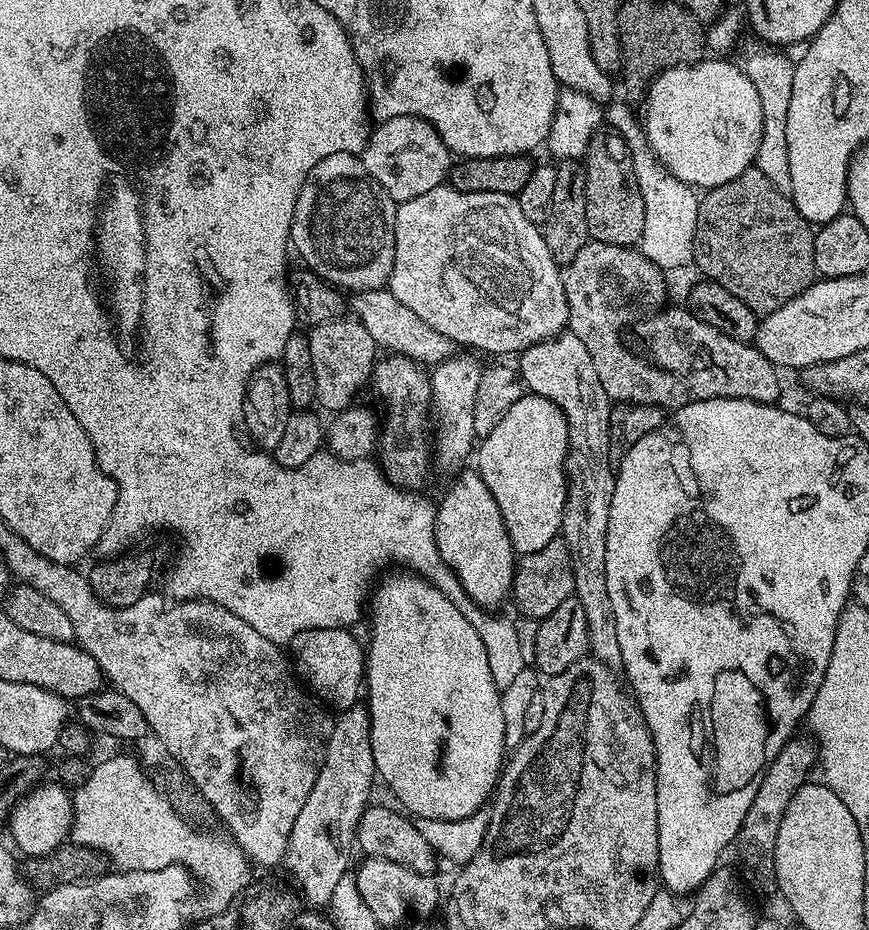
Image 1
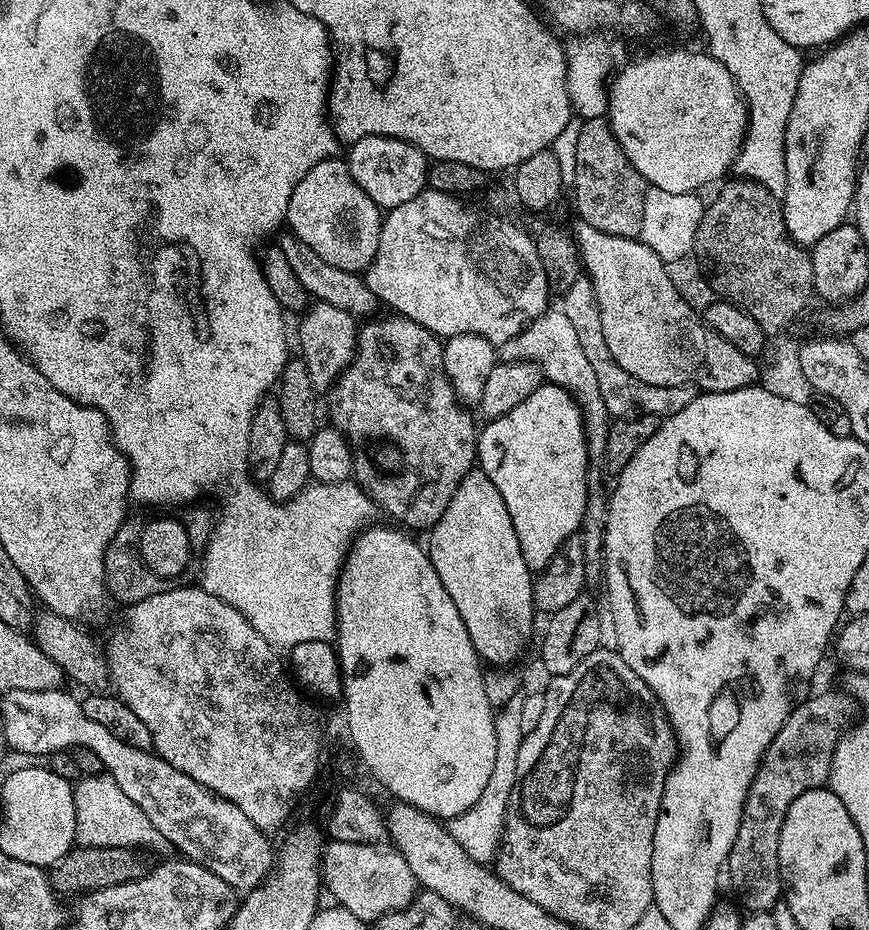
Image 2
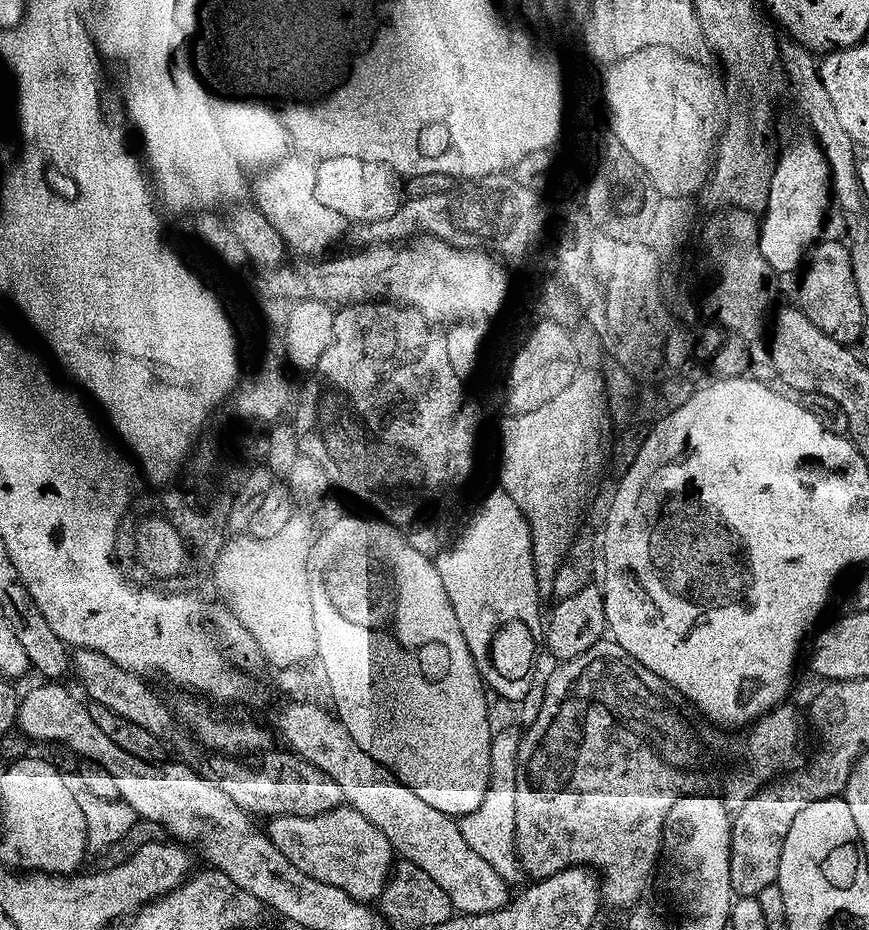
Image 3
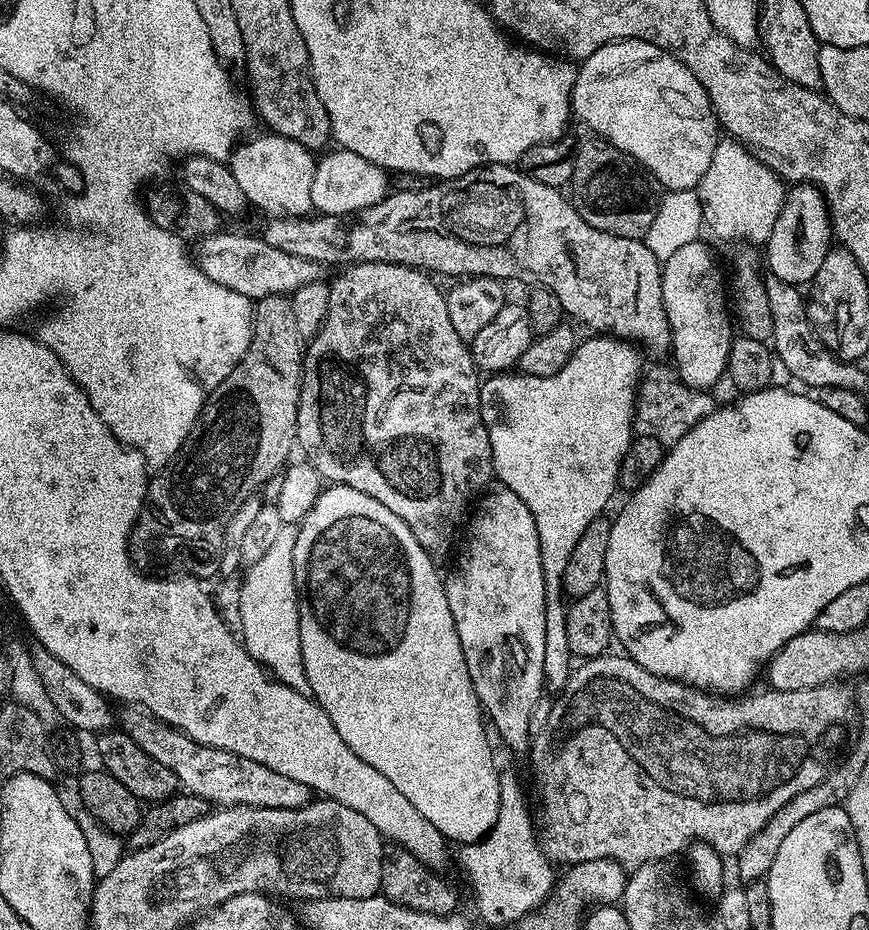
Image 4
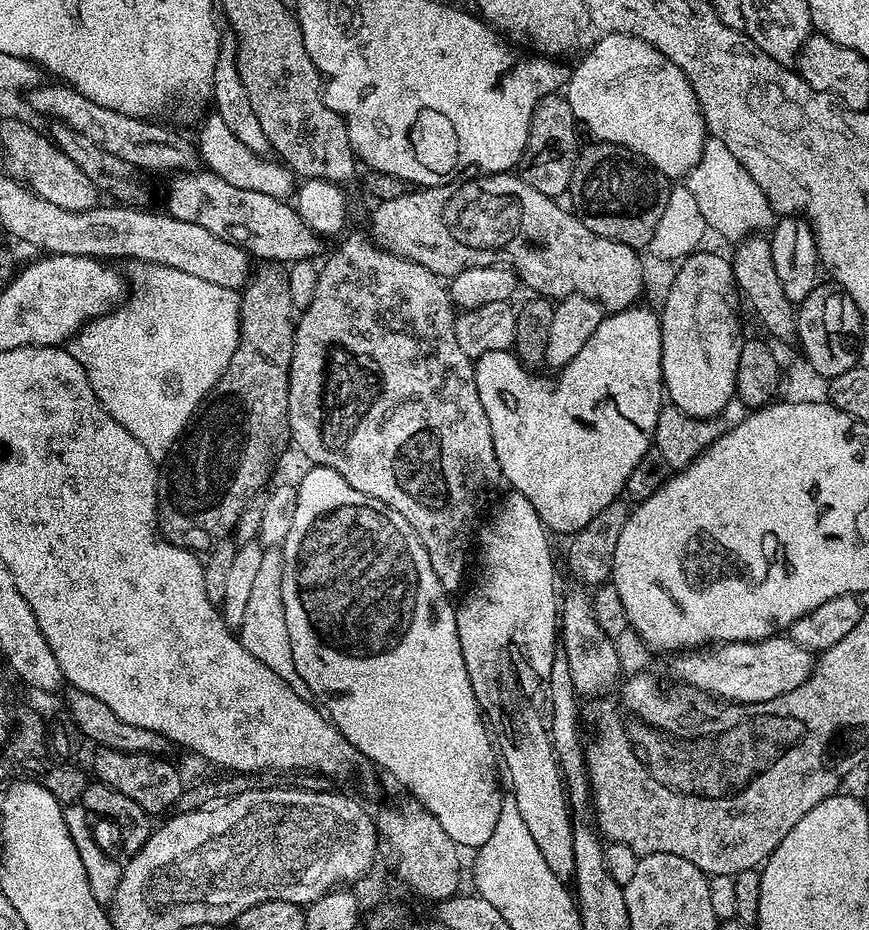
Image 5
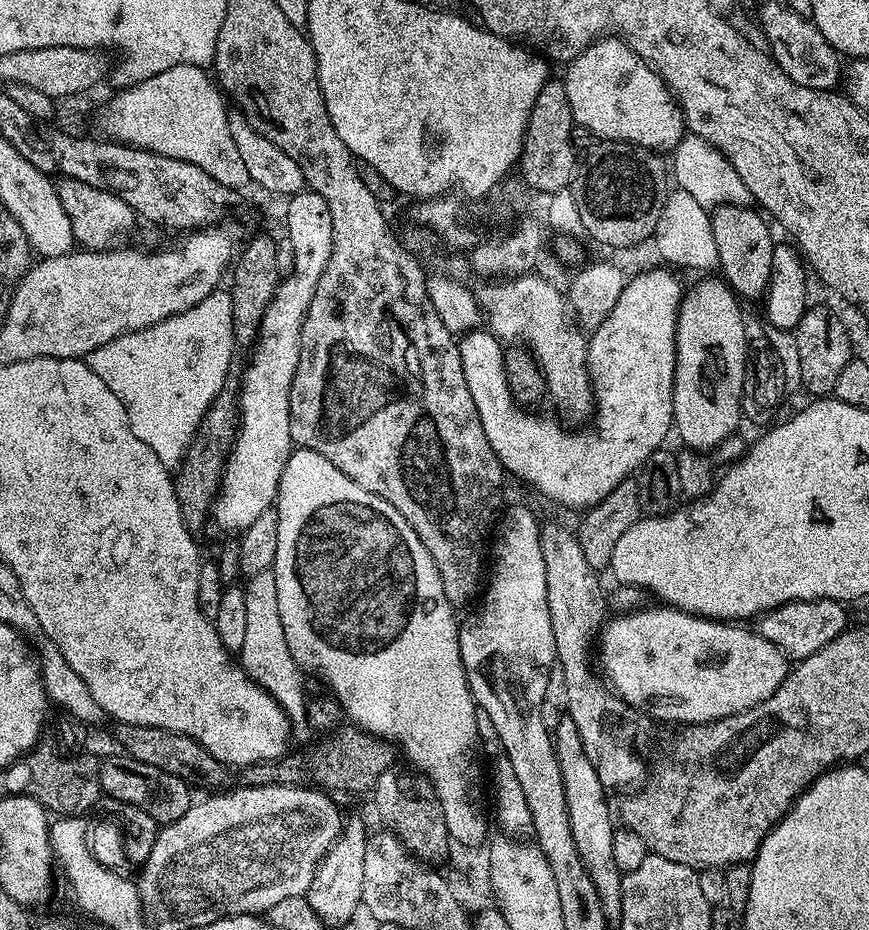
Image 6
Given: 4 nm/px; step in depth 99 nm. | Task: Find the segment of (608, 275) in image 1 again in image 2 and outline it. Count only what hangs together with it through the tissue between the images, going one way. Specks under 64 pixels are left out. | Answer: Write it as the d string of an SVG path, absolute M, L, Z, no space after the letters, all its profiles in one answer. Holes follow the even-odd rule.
M581 278L570 286L562 294L562 311L564 316L574 326L578 333L578 343L582 345L582 351L586 353L586 359L590 366L594 366L594 375L598 377L598 390L602 390L602 402L606 402L606 410L609 417L617 420L629 420L639 416L659 416L667 418L678 414L698 394L697 389L691 386L681 386L679 388L663 388L662 386L650 386L634 374L626 374L618 362L606 350L606 338L602 338L602 322L600 321L600 311L596 305L596 295L592 289L592 282L587 278Z

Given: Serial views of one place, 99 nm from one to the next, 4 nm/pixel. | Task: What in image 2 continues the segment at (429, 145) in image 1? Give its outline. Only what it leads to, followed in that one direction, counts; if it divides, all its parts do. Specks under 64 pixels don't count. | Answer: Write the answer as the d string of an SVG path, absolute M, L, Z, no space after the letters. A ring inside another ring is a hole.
M364 136L347 150L348 173L381 210L402 206L402 202L410 202L410 198L425 191L430 164L414 145L396 137Z

